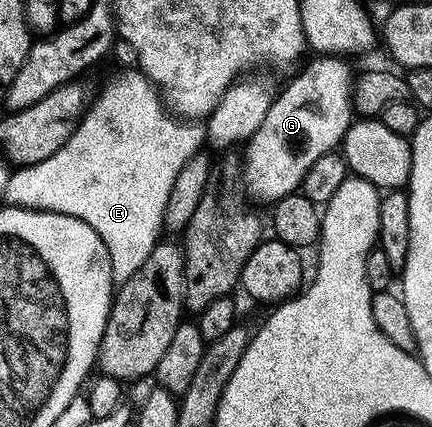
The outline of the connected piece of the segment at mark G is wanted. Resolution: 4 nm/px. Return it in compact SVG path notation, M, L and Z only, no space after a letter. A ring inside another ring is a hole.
M314 56L314 59L274 95L274 102L264 116L264 124L245 143L242 184L255 203L279 202L301 187L304 176L320 156L339 149L355 117L350 93L355 75L342 56ZM258 201L258 202L257 202Z

